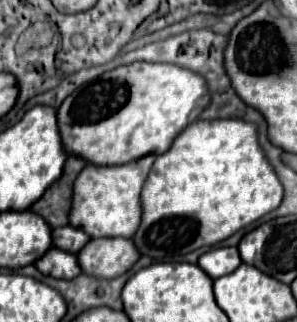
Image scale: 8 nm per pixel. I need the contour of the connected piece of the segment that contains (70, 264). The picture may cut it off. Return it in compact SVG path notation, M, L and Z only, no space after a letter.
M51 248L41 260L35 262L35 266L43 274L51 274L53 278L65 278L65 280L71 280L83 272L77 256L59 248Z

